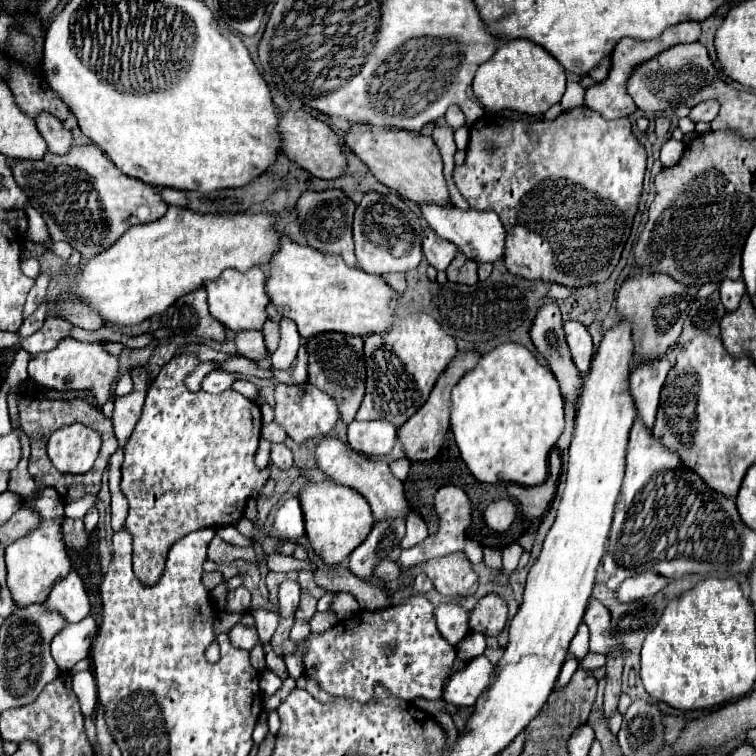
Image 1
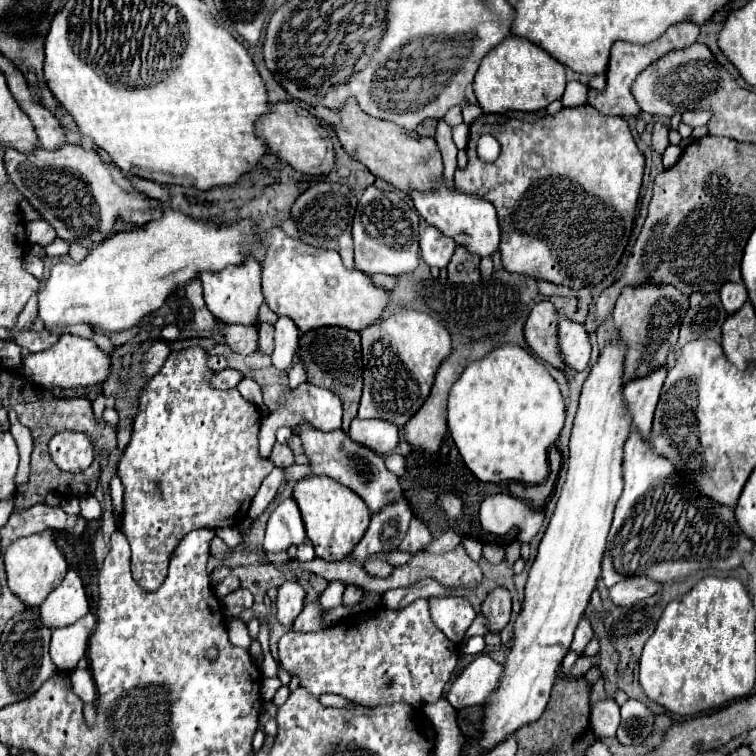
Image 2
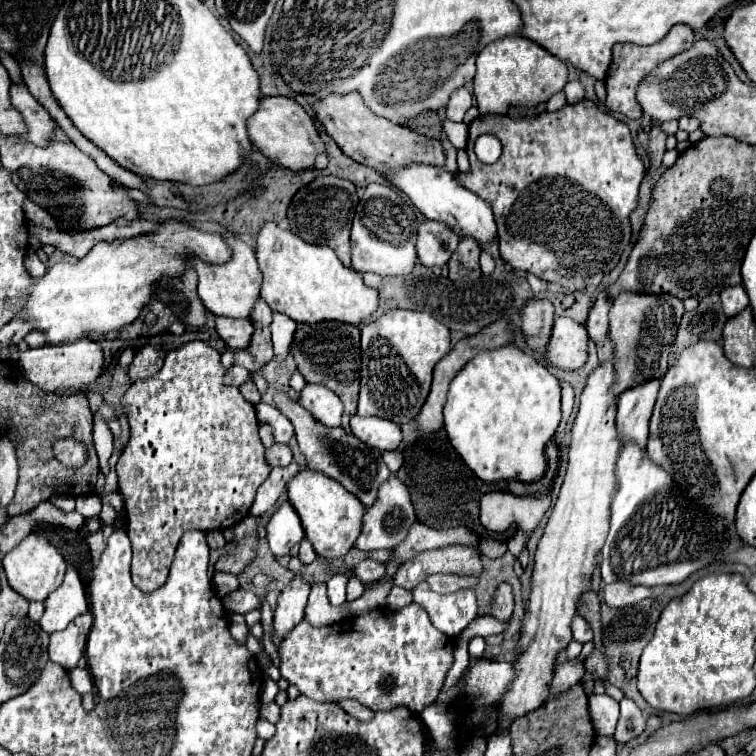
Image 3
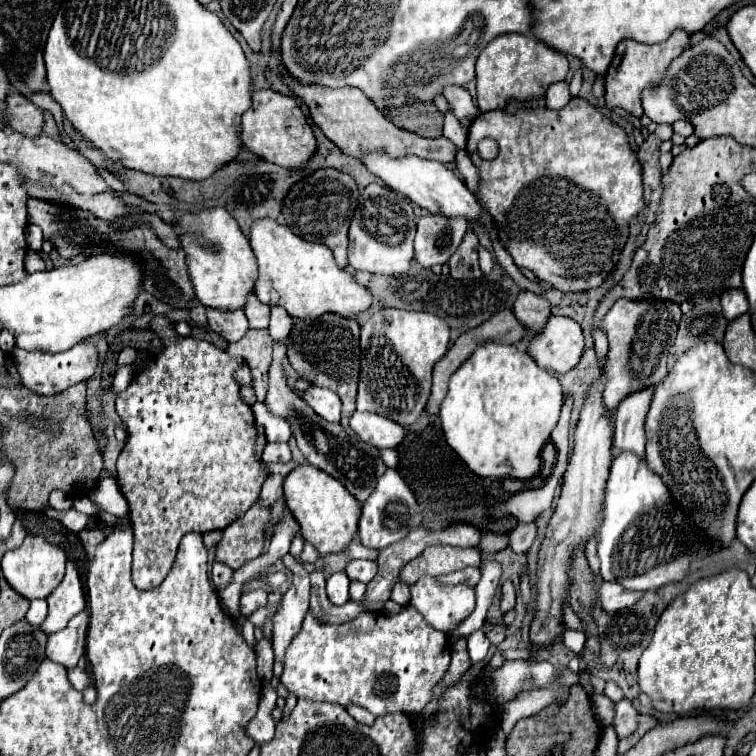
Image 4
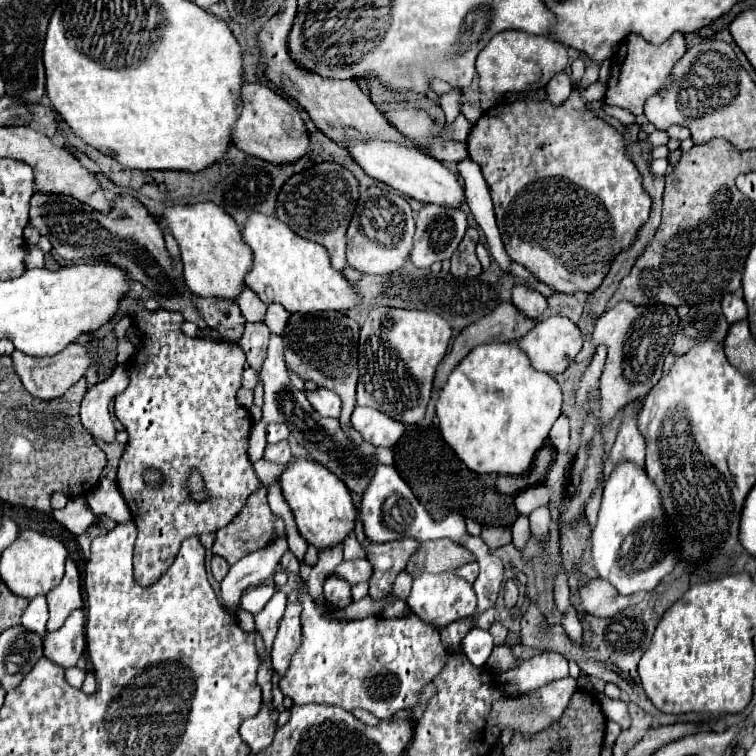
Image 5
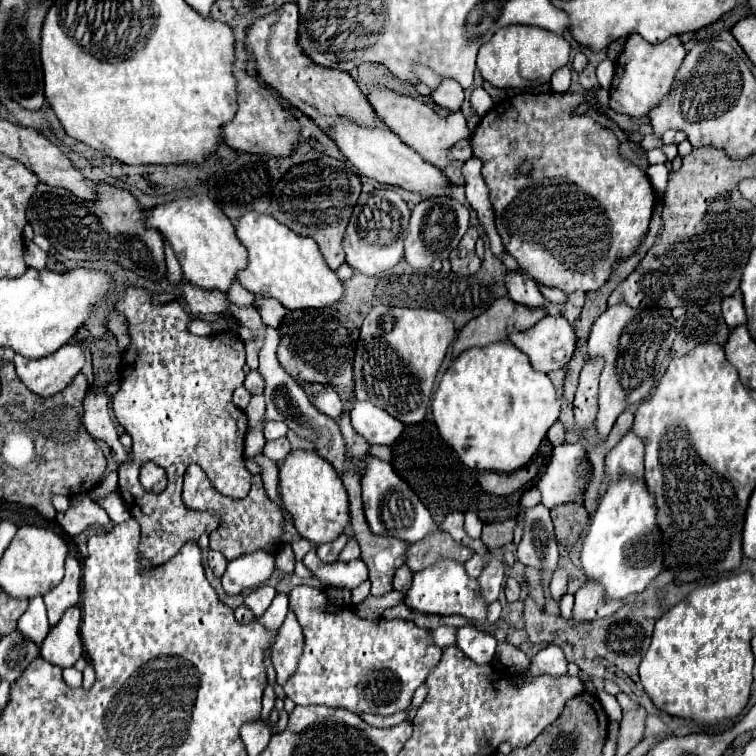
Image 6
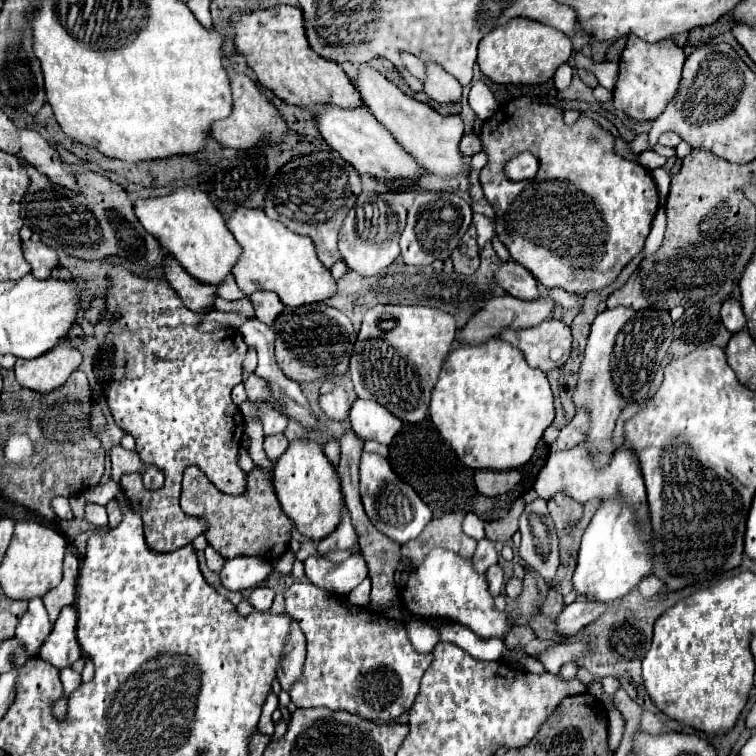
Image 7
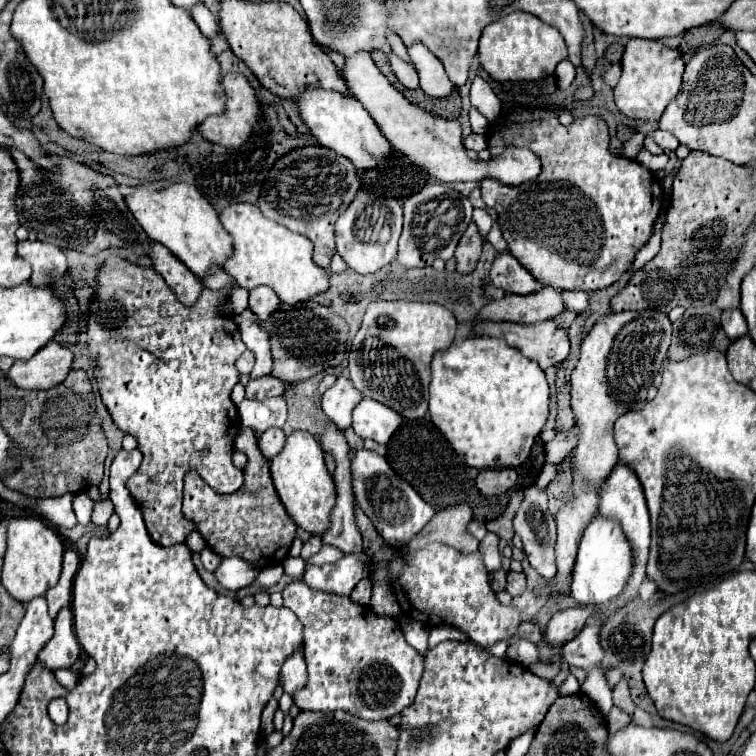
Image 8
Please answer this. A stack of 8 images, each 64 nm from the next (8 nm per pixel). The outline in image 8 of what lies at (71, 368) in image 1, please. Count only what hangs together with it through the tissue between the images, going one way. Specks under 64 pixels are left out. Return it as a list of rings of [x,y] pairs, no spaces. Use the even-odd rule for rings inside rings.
[[[58,342],[42,346],[30,360],[16,360],[8,370],[6,378],[24,390],[46,390],[60,384],[66,372],[72,368],[74,354],[62,348]]]

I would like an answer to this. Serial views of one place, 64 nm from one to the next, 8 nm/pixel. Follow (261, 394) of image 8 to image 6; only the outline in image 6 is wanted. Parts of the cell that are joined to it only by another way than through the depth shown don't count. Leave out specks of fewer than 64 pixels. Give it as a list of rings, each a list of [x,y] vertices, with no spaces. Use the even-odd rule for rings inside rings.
[[[256,370],[248,372],[248,376],[246,376],[246,380],[244,380],[244,386],[246,386],[246,390],[248,390],[252,396],[258,396],[258,394],[264,392],[264,380],[262,380],[262,376],[260,376]]]

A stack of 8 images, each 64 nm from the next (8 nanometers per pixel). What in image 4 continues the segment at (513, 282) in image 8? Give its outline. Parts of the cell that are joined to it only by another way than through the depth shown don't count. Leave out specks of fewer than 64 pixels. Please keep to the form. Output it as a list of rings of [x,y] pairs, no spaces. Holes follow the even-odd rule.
[[[524,290],[518,294],[514,302],[514,314],[530,330],[530,336],[532,336],[532,332],[536,332],[536,328],[542,328],[544,320],[548,320],[550,302],[538,294]]]

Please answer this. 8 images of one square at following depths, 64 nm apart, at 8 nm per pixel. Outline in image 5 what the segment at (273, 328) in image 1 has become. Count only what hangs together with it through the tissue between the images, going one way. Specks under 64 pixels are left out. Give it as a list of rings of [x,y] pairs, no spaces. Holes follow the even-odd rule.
[[[246,322],[246,336],[238,340],[240,348],[246,352],[248,366],[260,372],[260,364],[264,358],[264,348],[268,348],[268,328],[264,322]]]

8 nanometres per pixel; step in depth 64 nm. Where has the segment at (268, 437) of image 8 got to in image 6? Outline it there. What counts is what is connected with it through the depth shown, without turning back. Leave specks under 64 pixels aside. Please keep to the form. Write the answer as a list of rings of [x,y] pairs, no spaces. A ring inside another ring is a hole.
[[[284,436],[282,438],[276,438],[276,440],[268,440],[264,444],[264,450],[262,452],[264,452],[264,456],[268,456],[276,464],[280,464],[286,458],[286,454],[290,452],[290,442]]]

